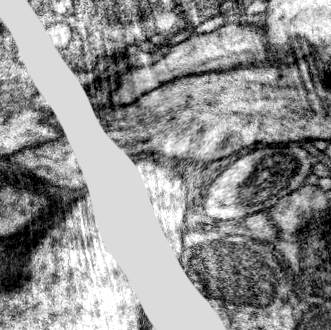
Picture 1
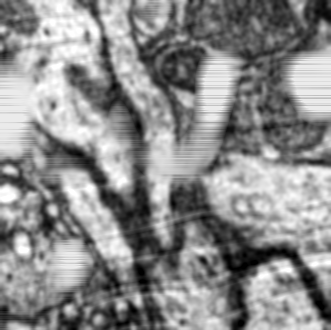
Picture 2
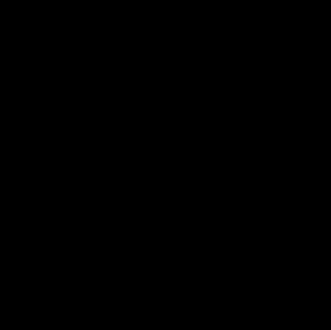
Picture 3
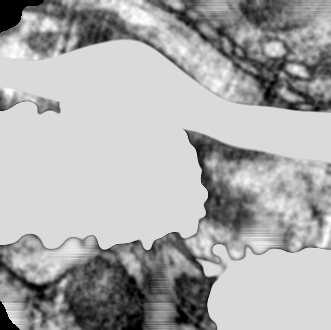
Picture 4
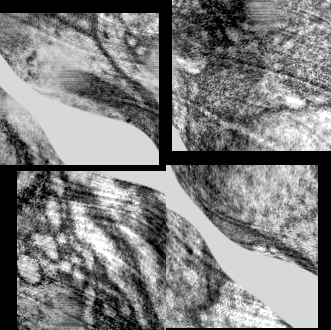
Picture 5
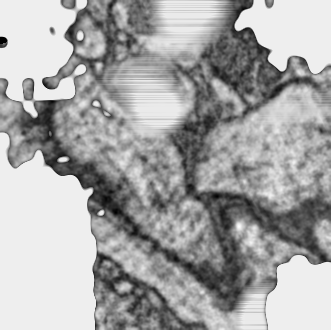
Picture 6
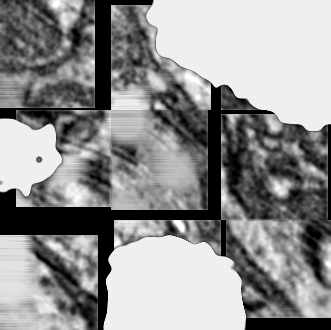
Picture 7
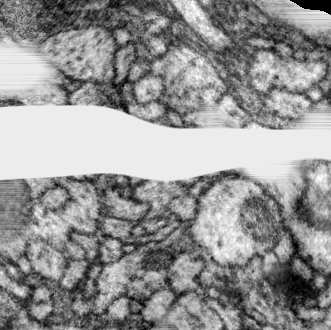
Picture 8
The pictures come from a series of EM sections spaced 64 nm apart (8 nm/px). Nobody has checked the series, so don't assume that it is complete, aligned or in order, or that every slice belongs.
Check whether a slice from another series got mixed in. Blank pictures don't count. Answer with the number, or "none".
8

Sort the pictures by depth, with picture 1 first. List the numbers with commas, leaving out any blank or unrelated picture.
1, 6, 4, 2, 5, 7

